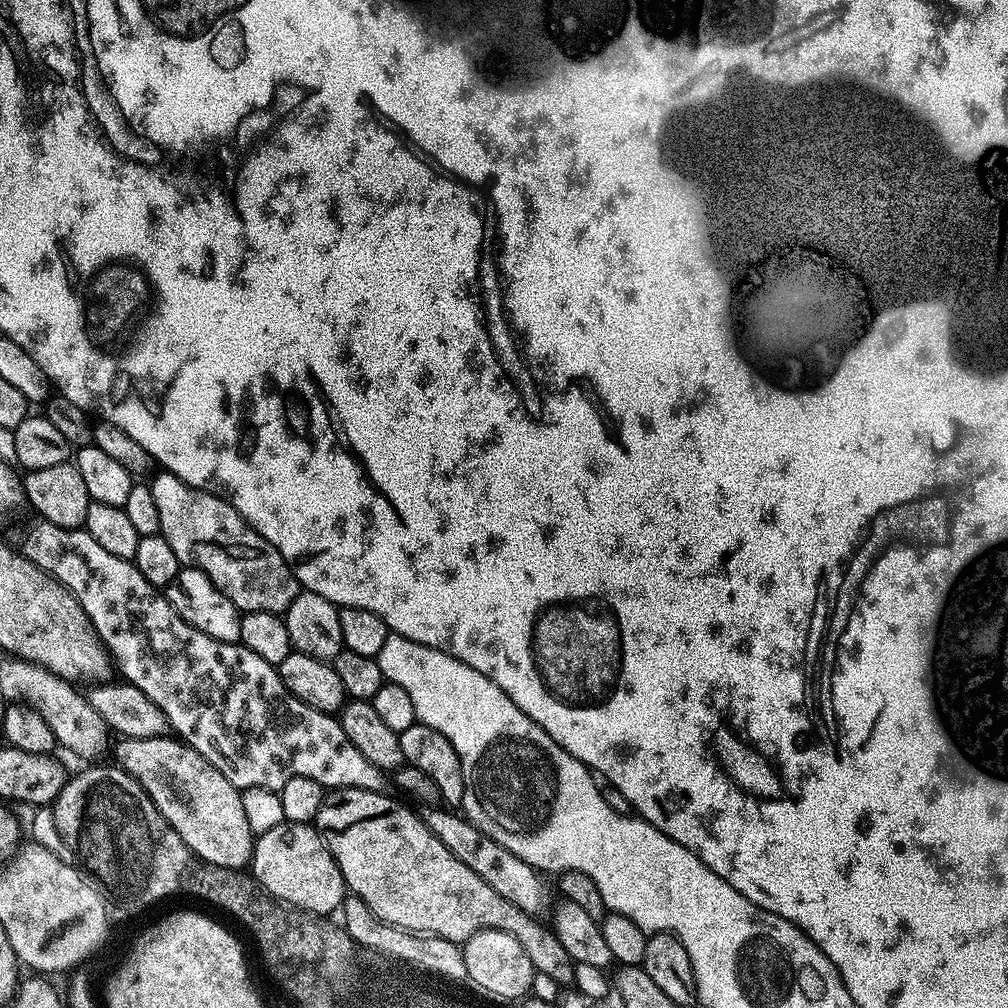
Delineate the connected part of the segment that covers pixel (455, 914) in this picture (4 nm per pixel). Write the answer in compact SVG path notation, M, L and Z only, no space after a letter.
M338 788L329 791L324 798L324 805L314 821L328 848L336 857L336 864L344 876L347 891L358 895L370 906L370 910L379 920L393 924L395 928L406 928L417 934L435 934L463 945L465 940L484 928L502 930L510 934L526 950L533 969L556 984L571 985L575 978L576 964L566 954L562 942L558 942L556 933L547 923L539 924L537 917L524 912L514 902L502 898L470 866L466 866L423 824L415 811L411 812L404 804L391 800L384 792L371 792L361 788Z

